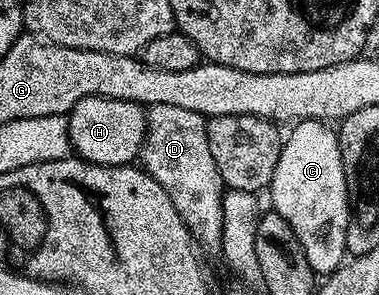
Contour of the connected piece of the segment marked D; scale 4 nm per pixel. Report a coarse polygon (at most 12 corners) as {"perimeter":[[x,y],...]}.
{"perimeter":[[145,112],[139,159],[198,248],[220,252],[221,180],[206,116]]}

